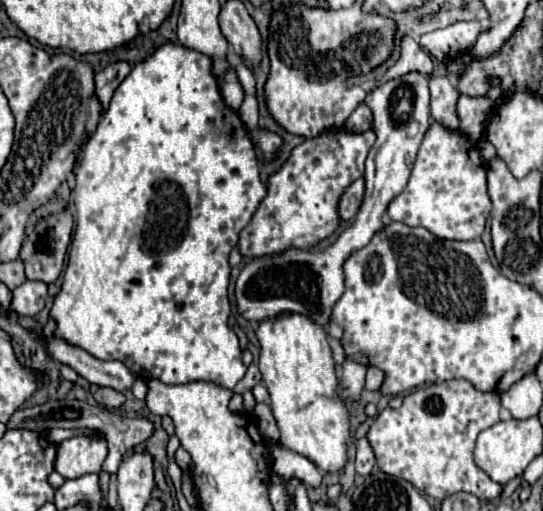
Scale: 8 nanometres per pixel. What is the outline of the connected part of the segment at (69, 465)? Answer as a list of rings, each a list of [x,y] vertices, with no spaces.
[[[70,438],[58,446],[58,456],[54,462],[54,470],[64,478],[78,478],[82,474],[100,472],[102,462],[106,458],[106,442],[98,438]]]

